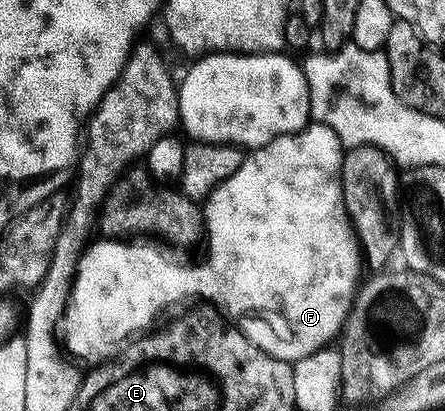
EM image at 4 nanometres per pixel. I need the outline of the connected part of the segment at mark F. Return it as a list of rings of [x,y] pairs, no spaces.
[[[312,122],[297,134],[283,134],[274,140],[270,140],[265,146],[255,147],[245,157],[242,168],[238,168],[238,172],[234,172],[234,176],[230,176],[225,182],[214,187],[212,193],[208,195],[203,203],[202,213],[204,215],[206,240],[208,236],[208,266],[191,266],[190,263],[183,262],[176,255],[179,253],[175,249],[169,248],[156,240],[121,240],[119,238],[101,237],[100,242],[89,241],[85,245],[80,258],[76,261],[76,272],[72,276],[72,285],[68,288],[68,297],[58,319],[58,334],[59,337],[60,334],[64,337],[64,344],[62,340],[63,349],[65,351],[68,349],[74,357],[81,358],[84,362],[92,362],[88,364],[109,361],[113,356],[121,353],[125,343],[132,340],[127,340],[127,338],[132,338],[136,333],[139,335],[141,332],[155,327],[157,325],[157,323],[155,324],[156,317],[163,310],[178,305],[180,298],[205,298],[206,301],[213,302],[217,306],[215,309],[231,325],[240,330],[242,336],[246,336],[246,340],[250,340],[250,344],[262,348],[262,352],[266,352],[278,360],[294,363],[306,356],[310,356],[315,350],[325,349],[331,343],[328,341],[340,329],[342,331],[345,329],[348,314],[352,310],[352,299],[356,297],[358,289],[358,281],[356,282],[356,280],[360,272],[360,262],[362,266],[362,254],[354,237],[351,223],[348,221],[348,213],[344,207],[344,197],[340,187],[340,165],[345,153],[345,147],[341,146],[336,133],[320,122]]]

